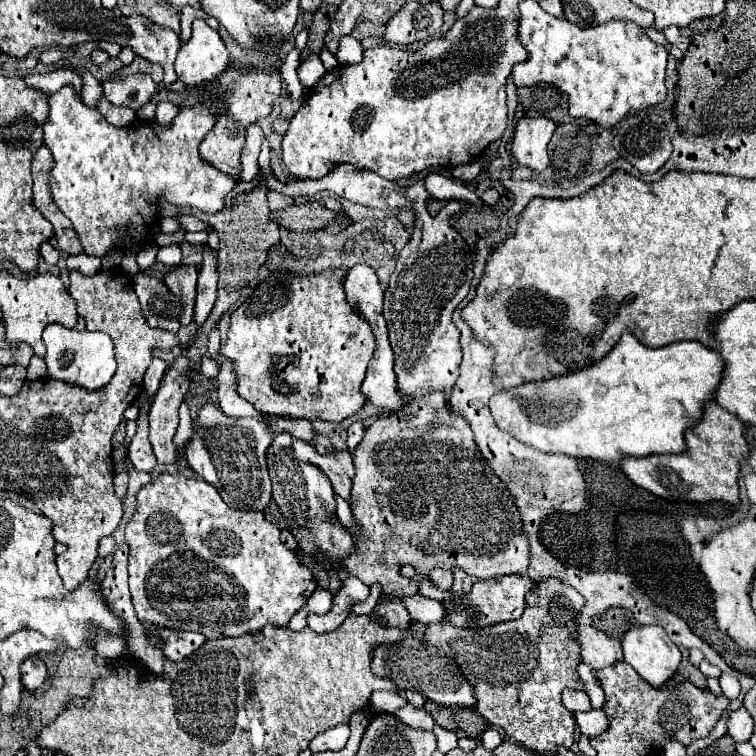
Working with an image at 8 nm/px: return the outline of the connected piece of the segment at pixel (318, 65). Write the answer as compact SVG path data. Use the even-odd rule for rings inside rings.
M311 54L301 60L301 64L297 66L297 74L299 74L299 80L305 86L305 90L309 90L325 74L325 68L323 68L323 62L319 60L319 56Z

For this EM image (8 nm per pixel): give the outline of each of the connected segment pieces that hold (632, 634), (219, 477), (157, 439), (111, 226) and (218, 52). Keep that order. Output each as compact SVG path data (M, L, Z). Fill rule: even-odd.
M635 626L625 632L621 644L625 662L655 688L679 668L681 652L659 626Z
M205 404L199 410L199 428L185 446L185 458L189 466L209 484L213 484L221 498L239 510L249 510L245 504L249 502L249 490L241 488L249 480L249 470L267 470L265 454L273 434L269 426L257 418L231 418L223 414L223 410L215 404Z
M177 356L175 364L163 374L161 378L161 386L157 390L157 394L153 396L151 400L151 408L149 408L149 442L153 446L153 452L157 456L157 460L161 464L171 464L175 462L175 446L173 446L173 437L177 430L177 424L179 424L179 418L177 418L177 410L189 390L189 384L191 384L191 368L189 368L191 360L187 356Z
M71 84L63 86L59 92L49 96L49 116L43 124L43 142L53 154L53 166L49 174L49 188L55 206L73 222L75 232L83 244L87 256L103 258L111 252L117 240L127 242L135 240L139 244L153 242L153 236L159 228L159 198L165 198L169 204L179 208L199 208L203 212L215 214L225 206L227 194L235 188L235 178L207 166L199 158L199 144L205 134L213 128L215 116L201 104L191 108L181 108L171 124L163 126L155 120L143 120L125 128L115 128L107 124L103 114L97 108L85 106Z
M205 20L193 22L191 38L181 46L175 72L185 84L201 84L213 80L229 66L229 52L217 30L209 28Z

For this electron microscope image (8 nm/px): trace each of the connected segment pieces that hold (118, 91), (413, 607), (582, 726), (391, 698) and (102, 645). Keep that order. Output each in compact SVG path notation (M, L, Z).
M131 74L127 78L105 80L105 98L113 104L131 106L139 110L143 104L149 102L151 94L155 92L155 82L149 74Z
M415 594L415 596L401 598L401 602L403 602L403 606L407 606L413 622L433 624L433 622L443 620L445 610L441 608L441 604L437 600L431 600L427 596L423 596L423 594Z
M603 710L575 712L575 720L577 720L581 734L587 738L595 738L595 736L603 734L609 726L609 718L607 718L607 714L603 714Z
M375 692L371 694L369 698L371 706L375 708L375 712L391 712L391 710L397 710L403 706L403 700L399 700L397 694L391 694L391 692Z
M111 638L109 640L99 640L99 646L95 646L95 650L97 650L99 656L113 662L113 660L119 660L125 654L125 642L111 640Z

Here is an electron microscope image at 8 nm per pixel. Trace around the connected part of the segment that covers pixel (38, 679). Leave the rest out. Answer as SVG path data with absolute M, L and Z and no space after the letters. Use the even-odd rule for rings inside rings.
M31 656L23 662L23 670L21 670L21 682L27 690L35 692L47 678L47 666L39 656Z

